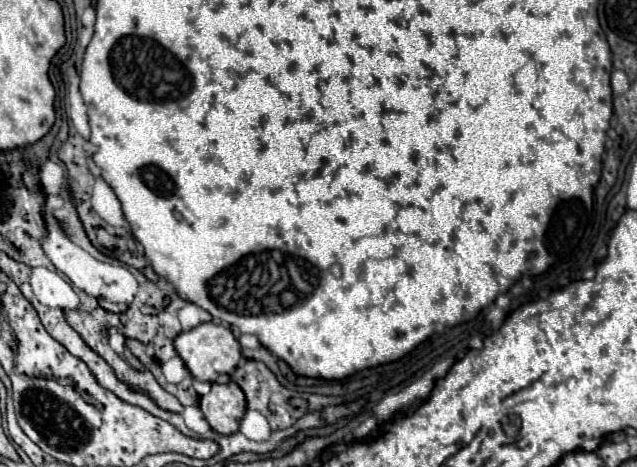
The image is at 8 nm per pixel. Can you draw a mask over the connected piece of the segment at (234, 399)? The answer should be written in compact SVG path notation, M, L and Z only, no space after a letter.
M212 384L210 394L202 396L200 410L204 418L212 426L212 430L220 434L238 432L240 420L246 412L246 398L238 384Z

